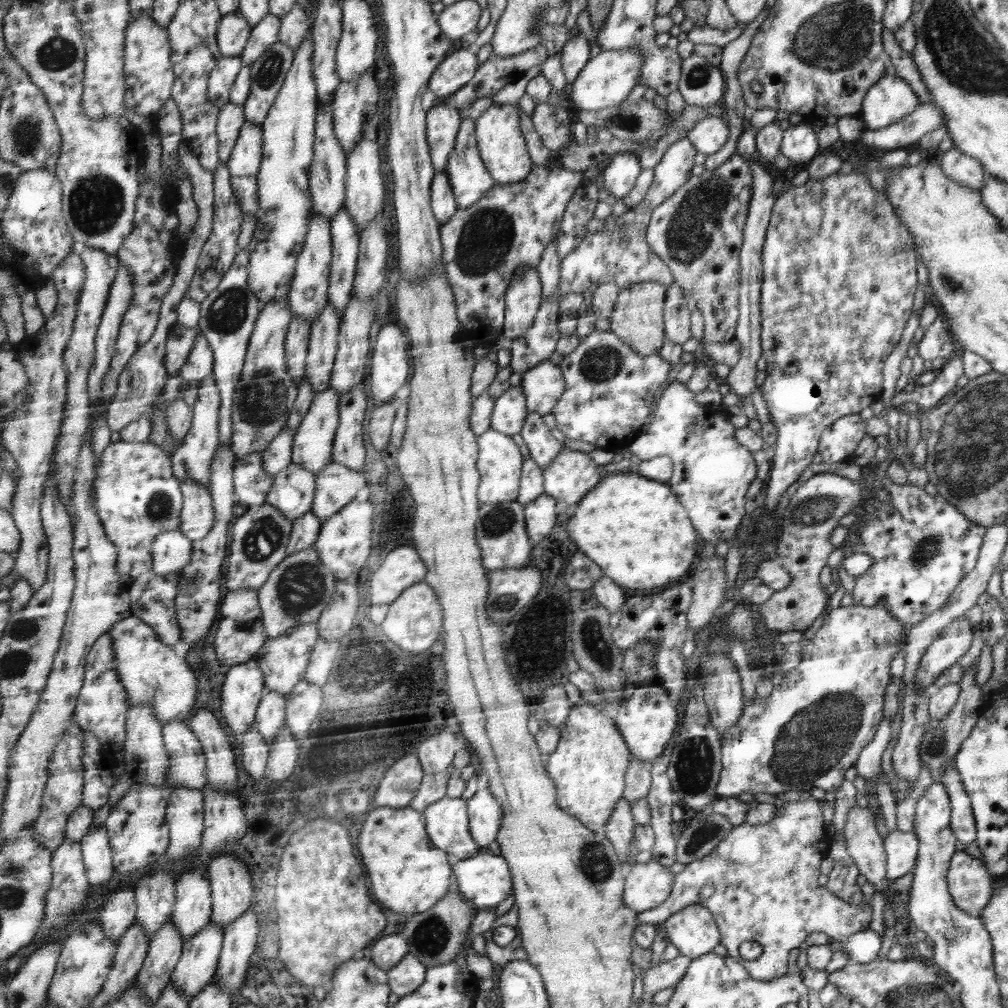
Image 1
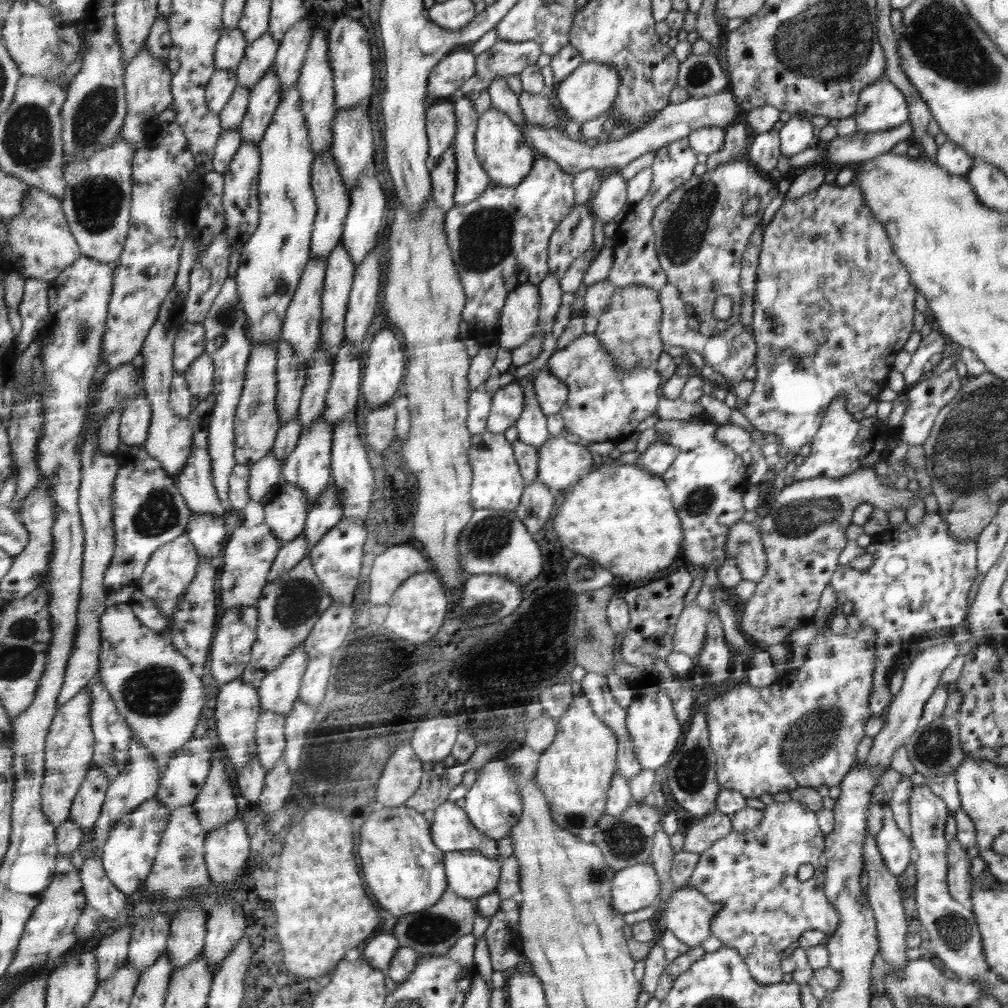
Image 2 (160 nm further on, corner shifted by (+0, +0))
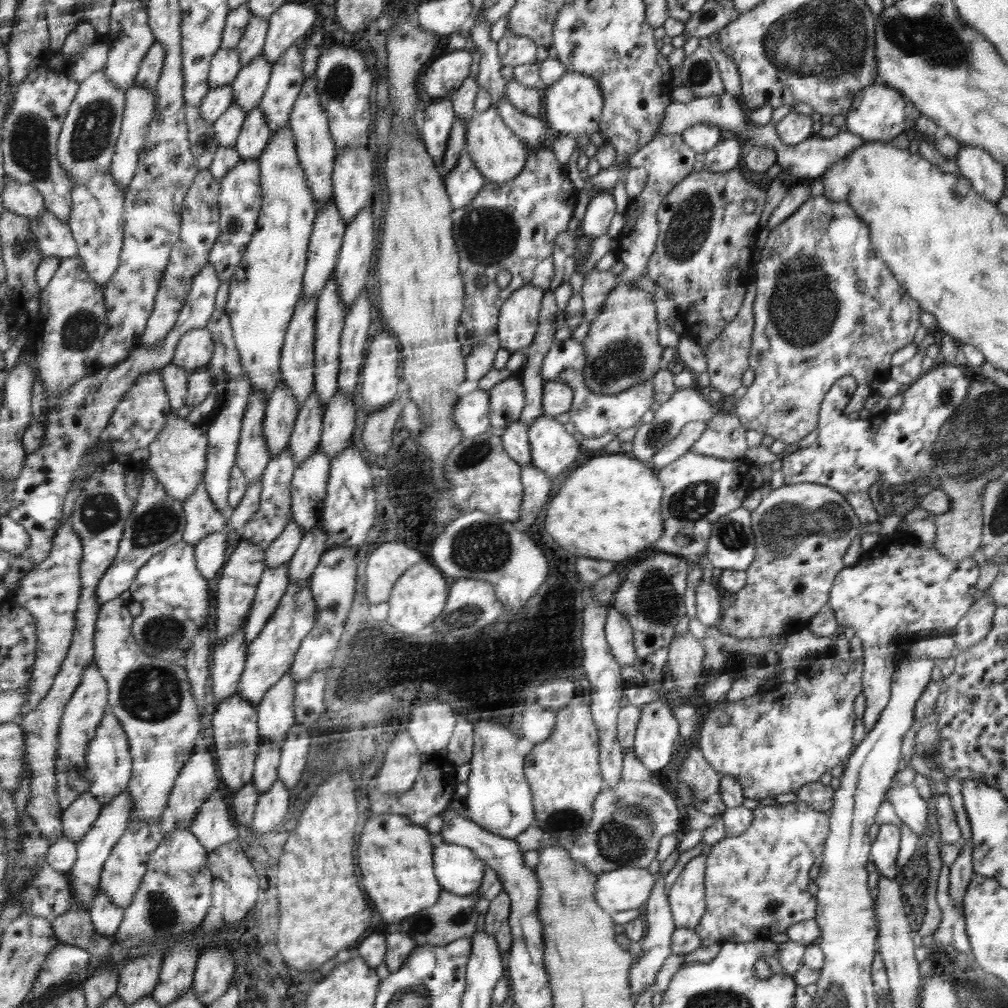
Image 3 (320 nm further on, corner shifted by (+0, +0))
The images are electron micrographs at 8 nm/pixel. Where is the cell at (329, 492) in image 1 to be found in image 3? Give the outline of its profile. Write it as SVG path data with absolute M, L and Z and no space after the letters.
M319 524L313 530L304 533L298 552L288 562L290 566L289 582L305 582L312 576L320 557L328 548L325 544L325 532L323 525Z

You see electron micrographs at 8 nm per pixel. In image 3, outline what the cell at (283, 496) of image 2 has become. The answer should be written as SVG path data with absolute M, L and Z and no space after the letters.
M289 513L289 521L283 533L267 547L267 568L290 562L298 552L300 541L303 540L304 531L298 522L294 522Z

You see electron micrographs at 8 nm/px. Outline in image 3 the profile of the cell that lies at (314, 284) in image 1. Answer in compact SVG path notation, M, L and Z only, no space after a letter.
M300 298L294 316L291 318L287 329L286 344L282 350L282 381L290 386L291 393L299 399L299 409L311 395L315 384L315 338L316 338L316 316L318 312L319 299Z

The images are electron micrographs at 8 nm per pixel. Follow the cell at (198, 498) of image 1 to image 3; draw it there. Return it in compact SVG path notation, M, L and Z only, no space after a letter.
M225 530L214 531L196 542L196 562L201 575L208 580L217 579L224 560L228 535Z

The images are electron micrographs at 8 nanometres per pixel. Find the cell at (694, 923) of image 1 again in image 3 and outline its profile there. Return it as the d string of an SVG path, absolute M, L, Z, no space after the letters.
M700 853L685 865L672 888L668 902L676 927L696 930L707 912L706 901L707 856Z

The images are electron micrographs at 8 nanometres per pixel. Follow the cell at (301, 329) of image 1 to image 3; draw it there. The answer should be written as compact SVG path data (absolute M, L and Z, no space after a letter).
M281 380L270 401L267 401L267 414L263 422L271 458L276 458L291 444L291 434L298 415L299 399L291 393L290 386Z

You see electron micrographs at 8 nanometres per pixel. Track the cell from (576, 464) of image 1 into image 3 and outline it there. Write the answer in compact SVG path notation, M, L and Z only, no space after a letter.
M544 415L527 428L531 462L551 479L564 472L580 454L578 440L554 417Z

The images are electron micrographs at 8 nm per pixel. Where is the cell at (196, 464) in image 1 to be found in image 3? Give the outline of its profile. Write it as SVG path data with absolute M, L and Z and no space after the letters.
M200 482L195 493L183 503L187 515L186 531L182 540L191 543L200 542L211 532L224 530L227 524L227 514L221 512L211 501L206 483Z

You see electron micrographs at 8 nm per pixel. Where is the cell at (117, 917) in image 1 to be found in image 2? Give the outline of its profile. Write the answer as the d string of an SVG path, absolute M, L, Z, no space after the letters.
M128 923L112 935L106 935L94 949L98 955L98 984L108 980L127 960L132 930Z

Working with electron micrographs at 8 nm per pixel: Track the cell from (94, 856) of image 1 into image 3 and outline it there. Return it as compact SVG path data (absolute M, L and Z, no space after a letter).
M98 888L89 909L94 930L100 936L112 937L118 930L124 916L123 908L116 906L111 900Z

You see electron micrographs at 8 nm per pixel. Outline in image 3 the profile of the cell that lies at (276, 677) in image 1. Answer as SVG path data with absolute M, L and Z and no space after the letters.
M288 672L276 682L258 706L260 739L268 745L282 746L295 725L296 679Z

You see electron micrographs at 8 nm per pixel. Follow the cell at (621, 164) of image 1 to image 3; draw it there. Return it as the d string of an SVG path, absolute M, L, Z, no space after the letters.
M612 189L594 193L584 218L580 221L580 234L585 235L589 240L607 234L610 220L614 214L616 214L616 207Z

